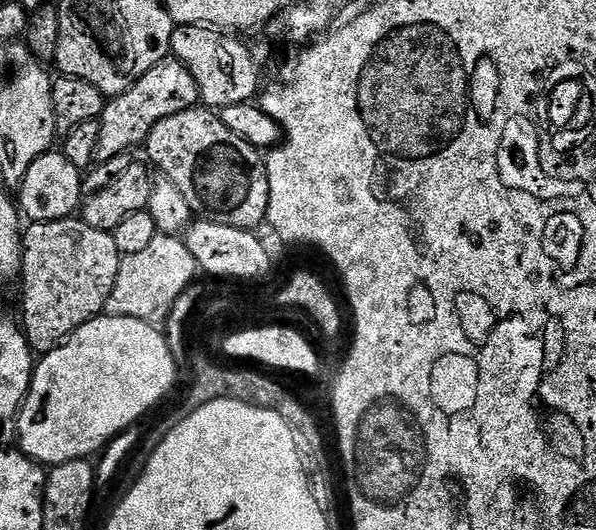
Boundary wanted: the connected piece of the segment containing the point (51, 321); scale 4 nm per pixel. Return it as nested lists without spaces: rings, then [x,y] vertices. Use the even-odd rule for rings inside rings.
[[[80,219],[35,221],[25,226],[22,235],[22,317],[20,328],[35,354],[51,353],[57,345],[75,333],[80,326],[105,310],[106,300],[116,283],[123,256],[118,252],[113,233],[96,231]]]

